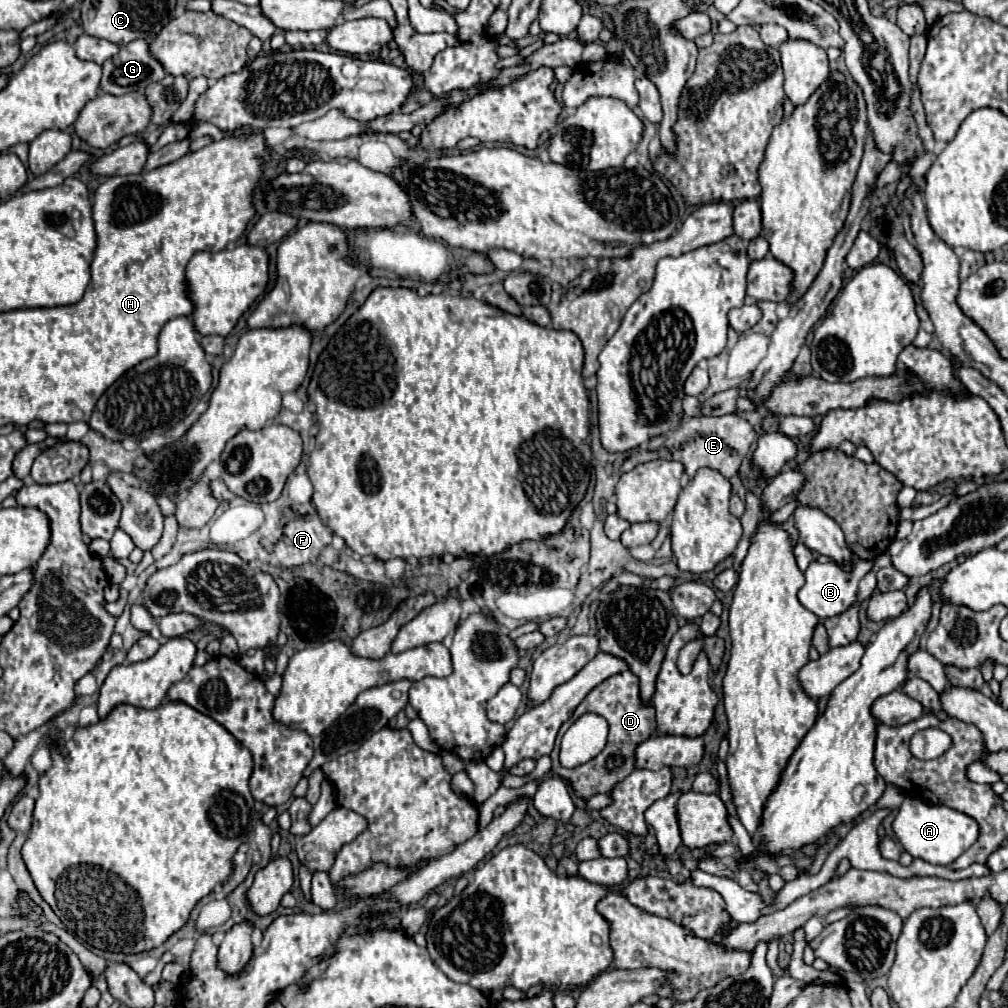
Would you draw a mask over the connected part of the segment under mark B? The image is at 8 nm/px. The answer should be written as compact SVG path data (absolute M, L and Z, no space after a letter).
M814 560L814 562L808 566L808 570L804 572L806 584L804 584L804 588L798 592L798 598L800 598L800 602L802 602L810 612L814 612L820 620L838 616L838 614L846 612L846 608L850 608L850 606L856 602L858 582L864 578L866 572L870 572L870 568L872 568L872 562L870 562L870 560L858 560L856 568L854 568L852 572L840 570L834 562L820 564L820 562Z

